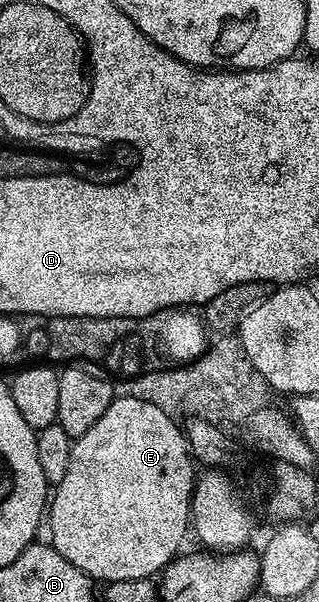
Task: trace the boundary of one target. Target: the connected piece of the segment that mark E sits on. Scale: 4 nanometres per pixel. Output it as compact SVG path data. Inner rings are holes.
M116 396L112 400L112 404L108 404L104 416L100 416L100 420L96 420L96 424L92 424L92 428L88 428L88 432L73 439L68 468L64 471L64 480L53 487L52 497L48 502L48 526L50 522L48 542L56 552L60 552L60 556L64 556L64 560L68 560L68 564L76 564L76 568L80 568L80 572L84 572L90 579L102 584L140 580L141 578L153 579L155 576L161 575L162 571L166 569L166 565L172 559L177 558L183 549L182 541L185 540L186 534L188 538L188 531L191 529L191 502L196 481L196 471L194 472L196 462L190 453L190 445L186 443L183 427L179 423L177 426L174 421L175 419L171 415L164 413L159 406L148 400Z

